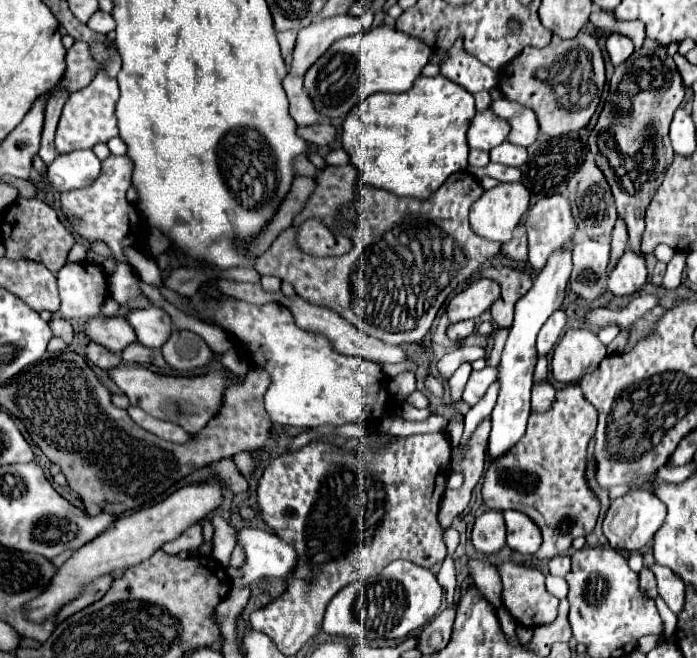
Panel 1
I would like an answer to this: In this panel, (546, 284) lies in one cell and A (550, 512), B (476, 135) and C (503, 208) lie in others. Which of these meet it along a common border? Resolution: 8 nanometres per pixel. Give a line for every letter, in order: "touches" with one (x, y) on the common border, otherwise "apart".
A: touches (517, 440)
B: apart
C: apart

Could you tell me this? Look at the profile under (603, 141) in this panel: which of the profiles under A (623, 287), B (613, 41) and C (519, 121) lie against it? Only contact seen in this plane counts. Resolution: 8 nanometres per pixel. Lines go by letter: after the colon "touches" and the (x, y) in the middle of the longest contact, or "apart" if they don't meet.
A: touches (634, 251)
B: touches (625, 60)
C: apart

